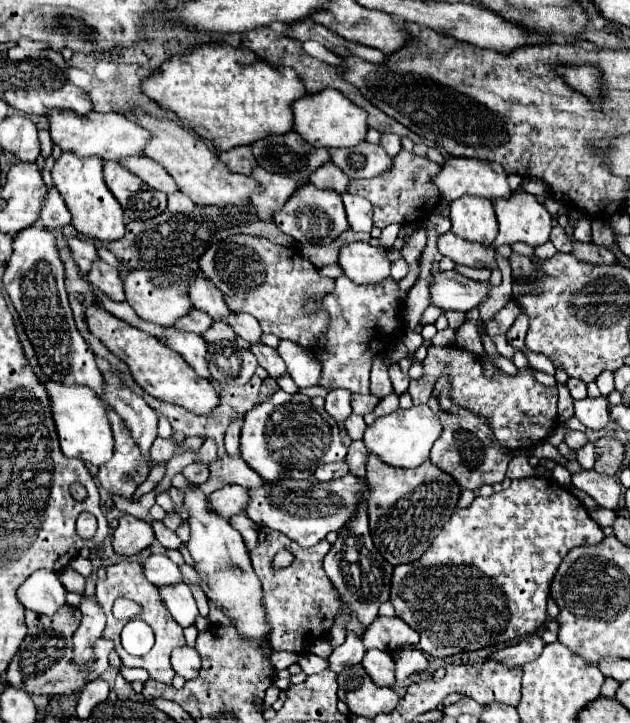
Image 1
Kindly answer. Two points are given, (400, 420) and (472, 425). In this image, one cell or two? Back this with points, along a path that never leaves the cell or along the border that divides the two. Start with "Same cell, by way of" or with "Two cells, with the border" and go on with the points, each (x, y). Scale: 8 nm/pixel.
Two cells, with the border (427, 404), (431, 411), (437, 414), (442, 425), (441, 436), (433, 445), (429, 460)

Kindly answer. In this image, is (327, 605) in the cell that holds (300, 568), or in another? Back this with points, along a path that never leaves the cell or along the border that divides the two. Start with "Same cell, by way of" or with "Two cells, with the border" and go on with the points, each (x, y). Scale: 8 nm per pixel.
Same cell, by way of (326, 594)

